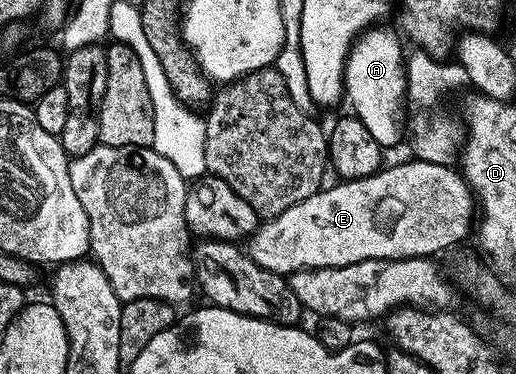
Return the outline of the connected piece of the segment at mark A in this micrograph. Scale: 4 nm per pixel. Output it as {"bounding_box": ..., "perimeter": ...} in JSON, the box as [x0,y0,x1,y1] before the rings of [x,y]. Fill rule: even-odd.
{"bounding_box":[344,27,408,151],"perimeter":[[[384,27],[364,30],[356,38],[352,50],[348,52],[344,68],[344,97],[352,104],[351,116],[366,126],[366,131],[370,131],[374,143],[378,143],[381,150],[388,151],[400,140],[403,142],[406,137],[406,116],[404,117],[408,83],[405,73],[406,50],[400,46],[402,37],[395,28],[394,30],[380,28]]]}

